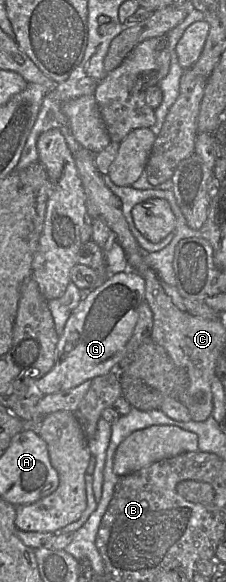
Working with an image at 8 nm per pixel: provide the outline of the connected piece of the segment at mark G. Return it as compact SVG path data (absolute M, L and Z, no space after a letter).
M135 271L116 273L106 278L90 291L83 291L83 298L69 316L56 346L53 368L38 379L37 387L43 395L74 388L97 376L107 374L125 353L128 340L133 334L138 319L138 309L145 295L145 280Z

